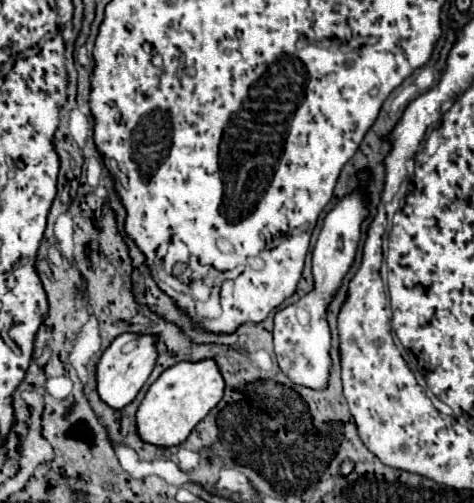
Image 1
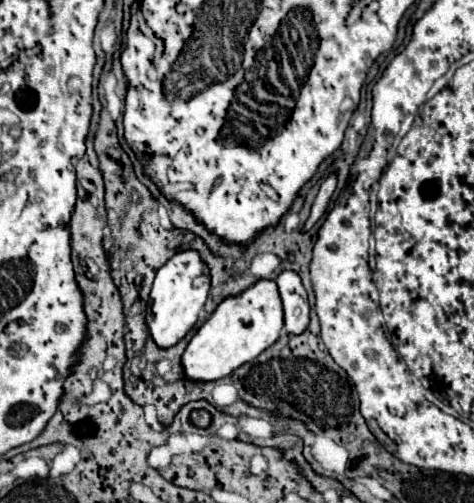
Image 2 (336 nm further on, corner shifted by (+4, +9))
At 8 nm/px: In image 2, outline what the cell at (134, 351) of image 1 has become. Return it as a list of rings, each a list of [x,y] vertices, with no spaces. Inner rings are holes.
[[[181,251],[173,255],[157,271],[157,277],[149,295],[149,311],[145,315],[145,325],[159,349],[169,349],[187,335],[187,331],[197,323],[199,311],[205,305],[207,293],[209,293],[209,275],[197,251]]]

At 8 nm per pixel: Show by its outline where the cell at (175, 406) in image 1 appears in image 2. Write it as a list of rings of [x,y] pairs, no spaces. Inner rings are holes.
[[[261,279],[253,287],[245,289],[245,293],[237,297],[227,297],[189,341],[181,357],[185,379],[193,383],[207,383],[231,375],[237,367],[249,363],[267,347],[271,347],[279,339],[281,327],[283,307],[275,281]]]

